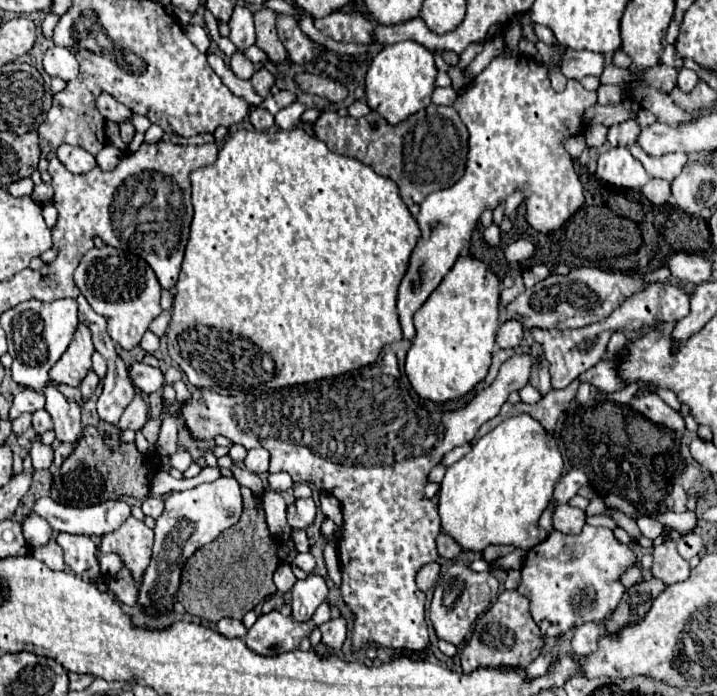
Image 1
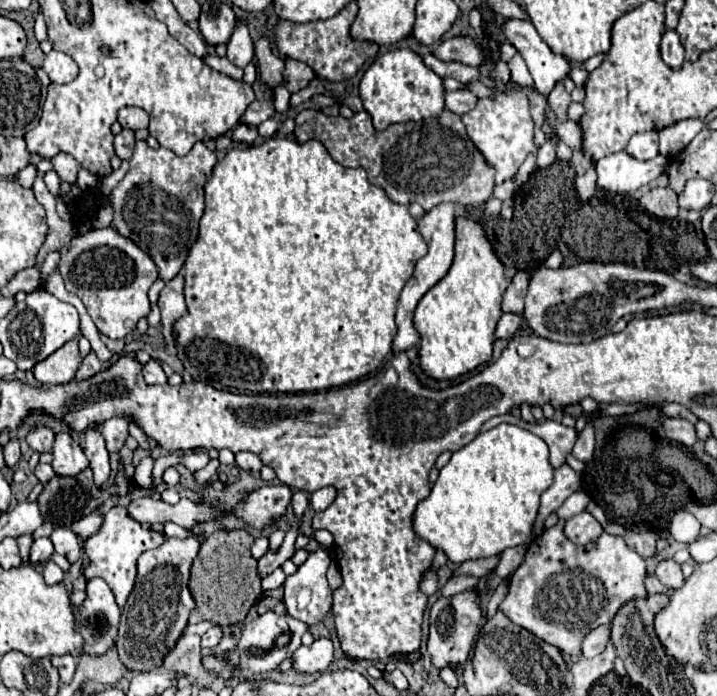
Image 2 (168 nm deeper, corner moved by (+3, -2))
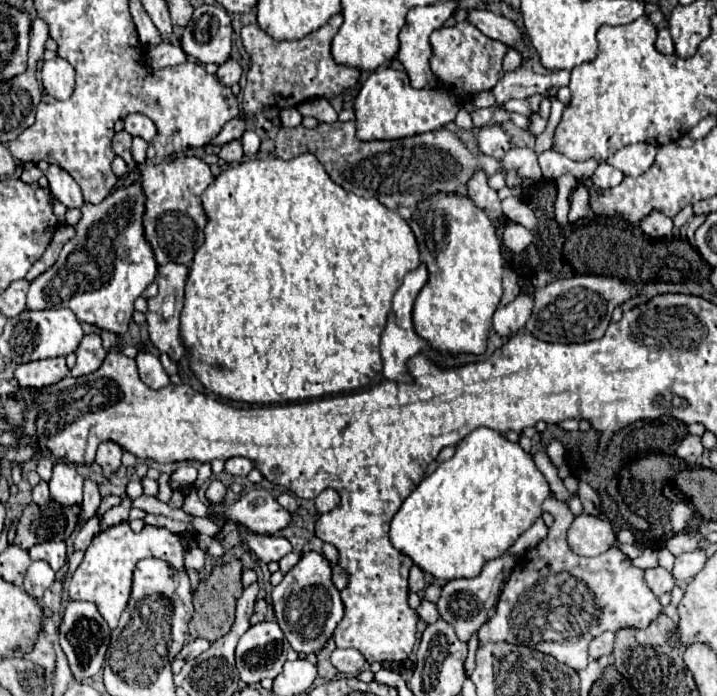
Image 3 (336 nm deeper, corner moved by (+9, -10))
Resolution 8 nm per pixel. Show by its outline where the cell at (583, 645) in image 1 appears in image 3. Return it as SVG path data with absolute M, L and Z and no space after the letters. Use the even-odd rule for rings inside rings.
M605 631L603 635L595 637L589 643L589 657L591 659L599 659L603 655L609 655L613 651L613 639L615 639L615 633L613 631Z

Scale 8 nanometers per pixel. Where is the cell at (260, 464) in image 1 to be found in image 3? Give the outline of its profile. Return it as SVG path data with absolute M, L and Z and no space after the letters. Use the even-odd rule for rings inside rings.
M231 457L225 461L225 471L231 475L249 475L253 469L253 463L245 457Z

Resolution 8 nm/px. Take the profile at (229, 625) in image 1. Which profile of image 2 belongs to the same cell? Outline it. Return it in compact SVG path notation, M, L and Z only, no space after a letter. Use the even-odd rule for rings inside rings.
M213 627L213 629L209 629L209 631L201 637L201 647L217 647L219 641L221 641L221 637L223 637L221 629L219 629L219 627Z

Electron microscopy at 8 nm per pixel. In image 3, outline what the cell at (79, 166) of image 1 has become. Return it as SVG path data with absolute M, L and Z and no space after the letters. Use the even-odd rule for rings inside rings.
M49 165L49 171L45 173L49 179L49 189L51 193L65 205L65 207L81 207L83 205L83 195L75 179L63 171L59 165Z

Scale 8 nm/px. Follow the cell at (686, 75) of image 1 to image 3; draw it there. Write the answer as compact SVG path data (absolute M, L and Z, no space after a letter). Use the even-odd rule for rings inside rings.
M659 29L657 51L663 53L663 55L675 55L675 45L673 45L673 39L671 39L671 35L669 35L667 29Z

